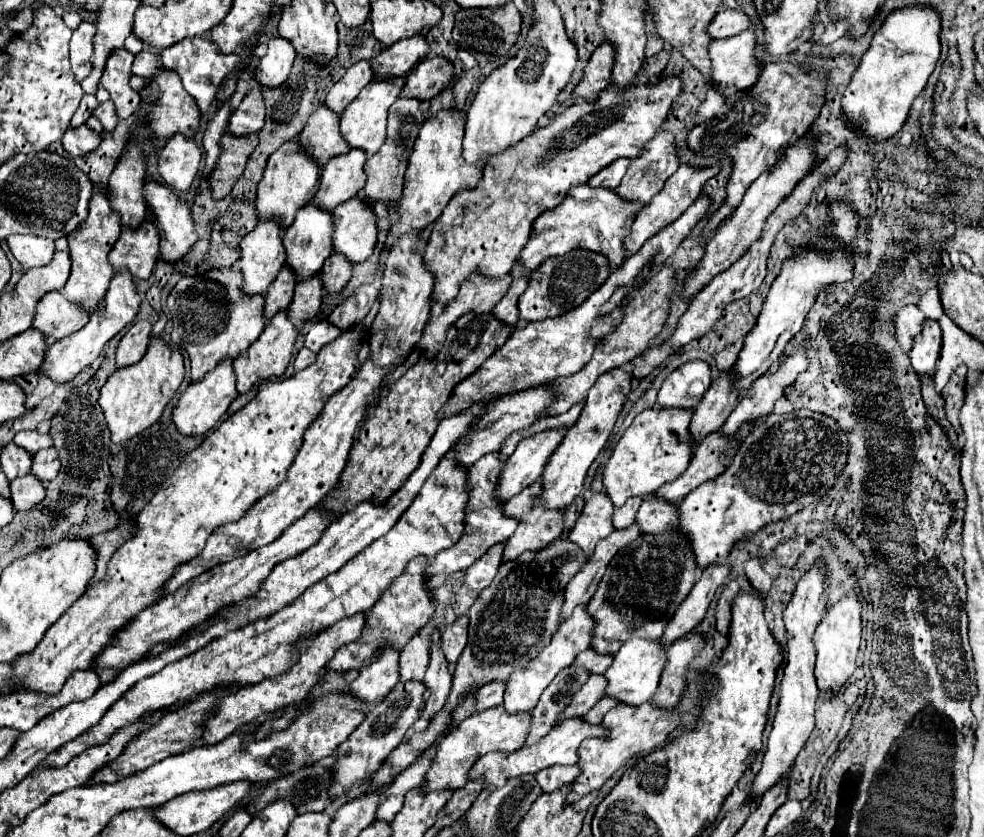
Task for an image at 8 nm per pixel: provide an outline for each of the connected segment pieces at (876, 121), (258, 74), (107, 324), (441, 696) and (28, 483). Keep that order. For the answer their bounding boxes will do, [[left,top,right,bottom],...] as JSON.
[[841,7,939,141],[255,37,295,87],[37,271,141,383],[413,629,451,731],[11,473,45,511]]

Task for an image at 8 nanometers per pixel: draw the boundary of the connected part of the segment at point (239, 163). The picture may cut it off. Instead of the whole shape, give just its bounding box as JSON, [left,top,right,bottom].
[207,133,257,199]

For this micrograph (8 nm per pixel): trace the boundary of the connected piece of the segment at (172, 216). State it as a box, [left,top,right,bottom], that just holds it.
[143,179,197,263]

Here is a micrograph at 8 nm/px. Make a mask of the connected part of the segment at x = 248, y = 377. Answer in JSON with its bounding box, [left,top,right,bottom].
[233,311,297,395]

